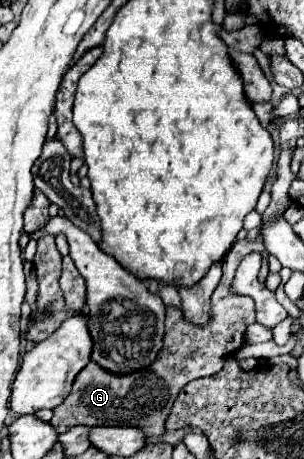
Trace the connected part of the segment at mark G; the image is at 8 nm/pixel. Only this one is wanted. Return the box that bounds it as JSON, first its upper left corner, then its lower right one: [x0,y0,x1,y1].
[51,238,268,436]

